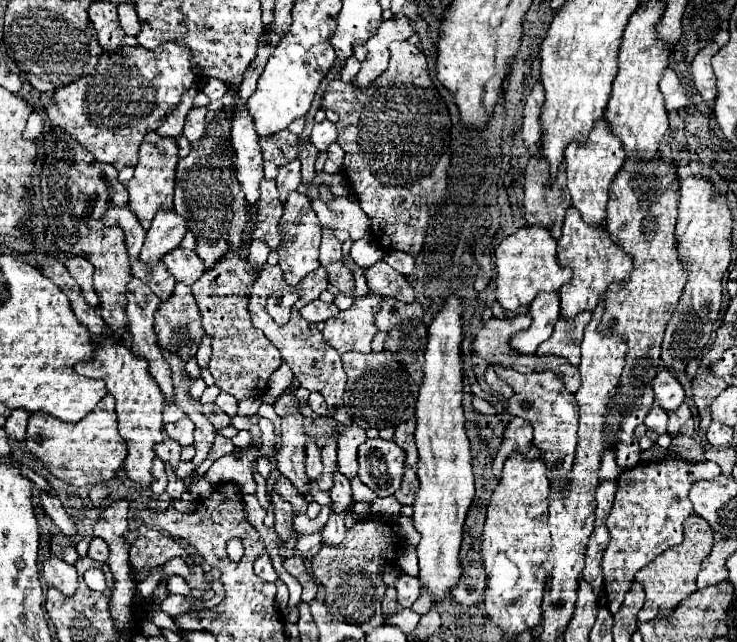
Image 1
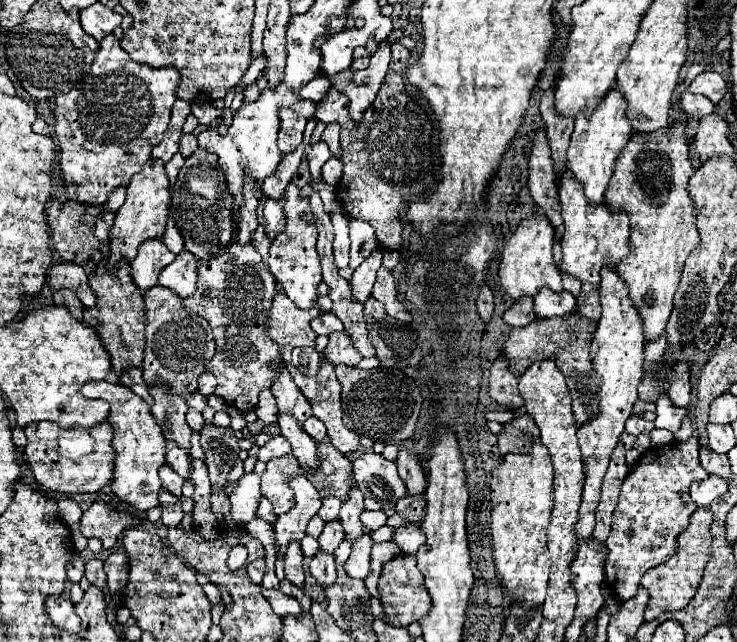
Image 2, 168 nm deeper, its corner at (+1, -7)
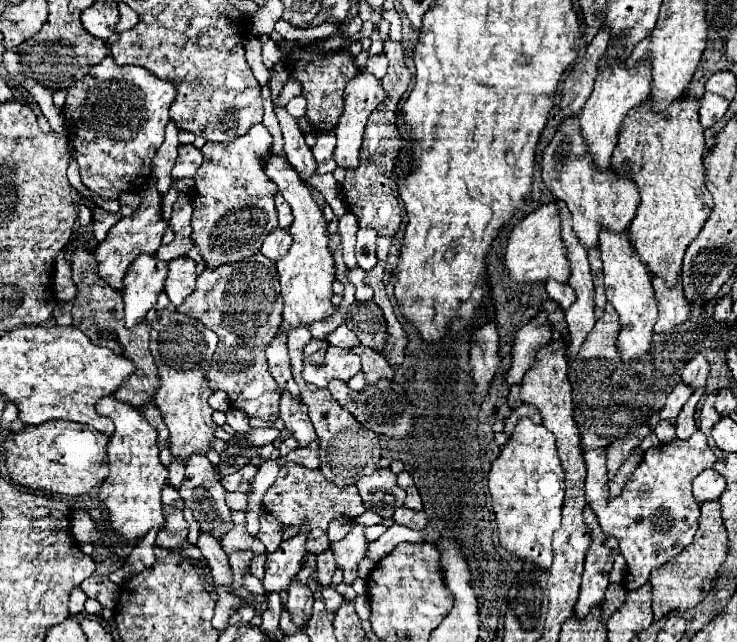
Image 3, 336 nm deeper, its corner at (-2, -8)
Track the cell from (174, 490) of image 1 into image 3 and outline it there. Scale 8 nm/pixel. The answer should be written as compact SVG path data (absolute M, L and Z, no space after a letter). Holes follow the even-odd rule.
M164 507L164 529L156 535L156 547L160 549L180 549L188 535L188 523L184 521L184 515L174 507Z

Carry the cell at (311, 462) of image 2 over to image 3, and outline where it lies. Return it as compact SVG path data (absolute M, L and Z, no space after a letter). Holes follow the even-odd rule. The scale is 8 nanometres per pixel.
M282 391L280 399L280 417L286 425L286 429L298 439L300 447L308 447L312 441L316 441L314 427L308 417L308 407L302 403L302 399L288 395L288 391Z

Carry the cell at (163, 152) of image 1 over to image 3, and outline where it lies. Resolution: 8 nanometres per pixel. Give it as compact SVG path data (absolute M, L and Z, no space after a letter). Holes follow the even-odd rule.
M148 183L144 185L144 189L140 191L142 195L142 203L140 207L130 215L130 217L122 217L106 235L106 239L102 243L96 245L94 249L94 257L98 261L98 275L100 279L104 279L112 289L118 289L122 291L124 283L124 275L130 267L130 263L140 255L140 253L148 253L148 255L154 255L156 249L160 247L160 241L162 241L162 233L166 231L168 223L160 217L160 193L156 189L154 183Z

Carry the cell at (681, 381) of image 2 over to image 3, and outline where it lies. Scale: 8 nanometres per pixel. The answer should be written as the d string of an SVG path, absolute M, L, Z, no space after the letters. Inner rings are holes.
M698 353L696 357L692 357L692 359L686 363L686 367L684 367L684 371L682 371L682 381L684 381L686 385L694 387L694 389L704 387L704 385L706 385L706 379L708 379L708 371L710 371L708 359Z

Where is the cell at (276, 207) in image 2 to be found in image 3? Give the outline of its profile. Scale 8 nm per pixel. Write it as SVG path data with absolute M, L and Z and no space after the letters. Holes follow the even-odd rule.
M274 229L262 243L262 255L266 255L268 259L272 259L274 263L278 259L282 259L286 253L288 253L288 247L290 247L290 233L288 231L282 231L282 229Z

